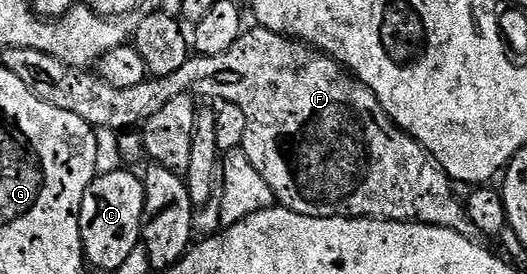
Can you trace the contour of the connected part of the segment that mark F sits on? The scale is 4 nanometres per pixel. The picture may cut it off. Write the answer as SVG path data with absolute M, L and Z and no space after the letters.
M256 26L245 31L244 35L226 50L226 70L216 72L214 76L206 76L204 84L200 82L199 95L204 98L212 97L216 102L225 104L237 104L242 106L242 112L246 114L246 138L242 148L246 158L254 162L254 170L266 178L266 184L275 194L279 207L288 208L292 212L297 212L303 216L313 216L314 218L338 218L348 216L351 220L396 220L399 224L433 224L439 228L449 228L458 234L462 234L467 240L479 241L482 234L478 226L474 226L468 220L468 213L465 205L458 197L452 193L453 181L440 168L440 163L423 148L420 143L407 132L403 132L396 122L388 117L386 110L378 102L374 95L361 80L356 79L343 64L339 64L331 56L324 55L323 52L287 36L280 36L276 32L271 32L265 28Z

